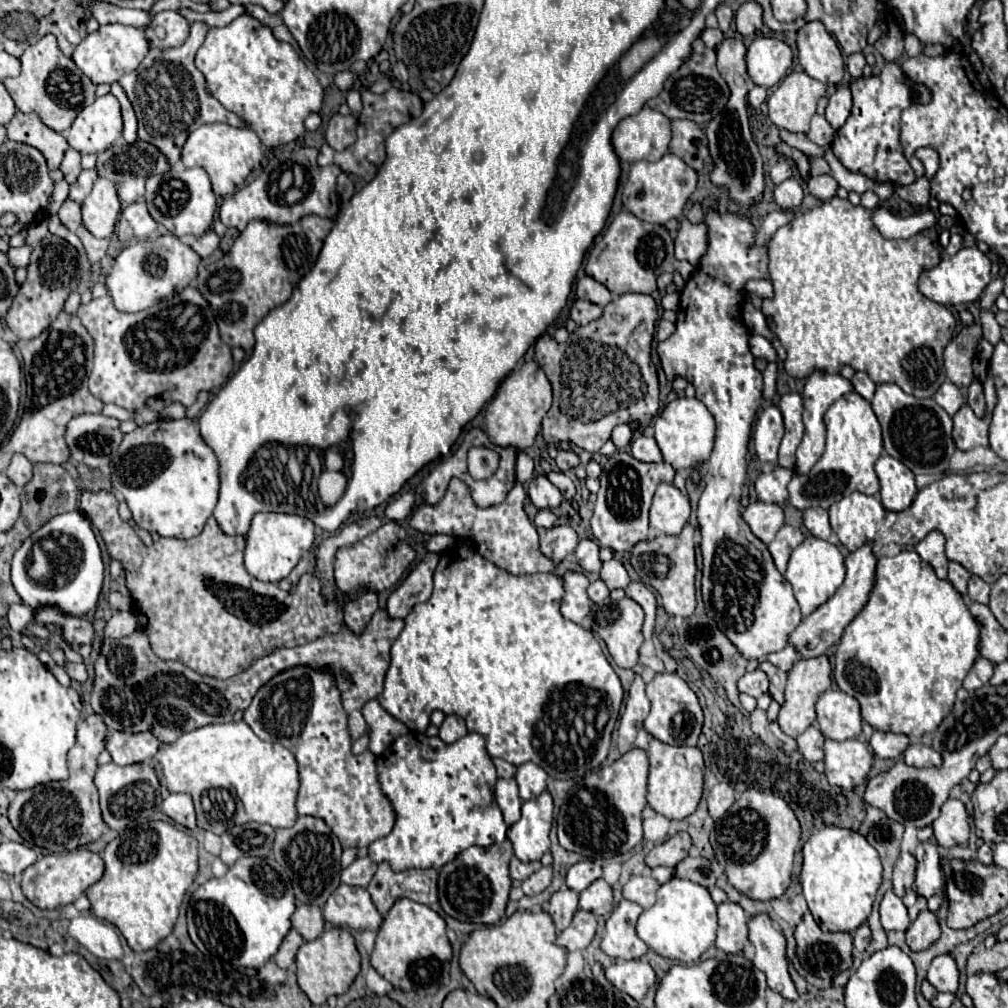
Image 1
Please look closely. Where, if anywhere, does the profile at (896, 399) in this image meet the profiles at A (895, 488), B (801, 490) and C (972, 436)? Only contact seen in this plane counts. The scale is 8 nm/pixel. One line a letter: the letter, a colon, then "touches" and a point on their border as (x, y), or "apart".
A: touches (900, 462)
B: touches (880, 426)
C: touches (951, 433)

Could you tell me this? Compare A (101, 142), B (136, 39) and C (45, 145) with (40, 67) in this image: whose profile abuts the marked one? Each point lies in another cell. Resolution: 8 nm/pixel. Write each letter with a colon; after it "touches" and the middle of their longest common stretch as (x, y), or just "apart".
A: touches (76, 114)
B: touches (83, 71)
C: touches (42, 120)

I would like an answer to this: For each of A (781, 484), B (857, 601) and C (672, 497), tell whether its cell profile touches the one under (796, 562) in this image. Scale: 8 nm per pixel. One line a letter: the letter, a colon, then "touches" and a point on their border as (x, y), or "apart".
A: apart
B: touches (836, 589)
C: apart

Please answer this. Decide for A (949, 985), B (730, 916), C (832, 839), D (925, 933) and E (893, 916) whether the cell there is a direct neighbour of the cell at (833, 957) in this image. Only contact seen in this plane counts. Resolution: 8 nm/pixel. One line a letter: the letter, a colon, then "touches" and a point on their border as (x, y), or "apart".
A: apart
B: apart
C: touches (818, 923)
D: apart
E: apart

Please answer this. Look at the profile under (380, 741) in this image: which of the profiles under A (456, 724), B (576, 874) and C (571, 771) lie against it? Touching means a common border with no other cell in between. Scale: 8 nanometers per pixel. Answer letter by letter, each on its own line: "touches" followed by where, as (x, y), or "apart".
A: apart
B: apart
C: touches (391, 714)

